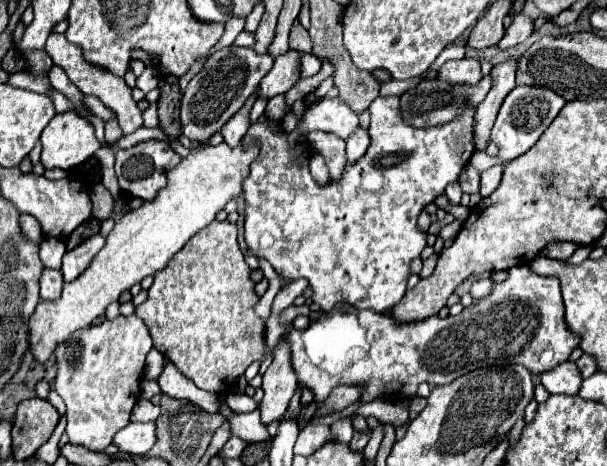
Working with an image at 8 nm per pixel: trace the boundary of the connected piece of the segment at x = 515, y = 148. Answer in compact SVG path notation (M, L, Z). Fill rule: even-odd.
M515 86L503 100L495 126L491 130L491 140L499 146L499 156L503 158L503 162L509 162L525 154L539 140L539 136L549 128L549 124L555 120L555 116L561 112L563 106L565 100L547 88Z

